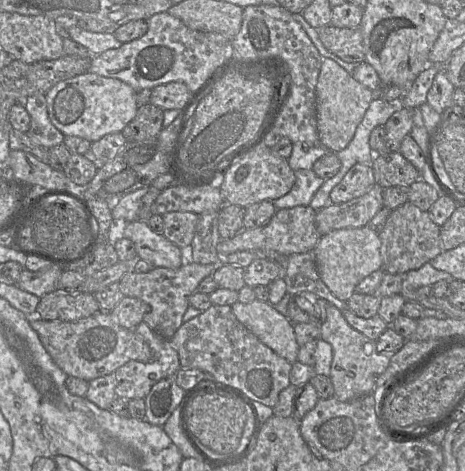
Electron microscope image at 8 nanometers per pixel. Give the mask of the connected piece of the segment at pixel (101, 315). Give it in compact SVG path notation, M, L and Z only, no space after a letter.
M100 310L87 318L74 322L42 320L36 311L34 316L26 317L53 362L67 376L89 382L114 373L128 361L150 361L149 345L136 333L135 329L124 328L114 321L110 312Z

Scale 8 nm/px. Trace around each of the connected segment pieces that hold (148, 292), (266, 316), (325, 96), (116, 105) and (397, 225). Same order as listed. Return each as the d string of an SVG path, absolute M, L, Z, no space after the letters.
M186 260L177 269L154 267L146 273L128 272L118 283L124 296L138 298L150 306L150 312L144 315L143 322L156 334L170 340L184 322L183 315L189 306L190 295L196 292L204 278L213 274L216 266Z
M255 299L245 304L237 301L231 308L238 321L263 344L291 364L297 361L299 346L294 324L269 302Z
M323 58L316 84L317 131L322 145L332 152L343 150L354 137L373 99L373 91L355 80L334 60Z
M87 71L58 82L45 96L48 115L53 125L64 136L77 136L92 143L107 134L122 132L134 119L138 110L136 94L137 92L123 81Z
M409 201L391 211L379 237L385 273L398 275L416 270L443 251L440 227L433 222L428 211L421 210Z

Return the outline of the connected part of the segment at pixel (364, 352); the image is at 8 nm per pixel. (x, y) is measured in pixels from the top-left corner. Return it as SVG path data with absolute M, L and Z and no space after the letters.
M331 303L327 304L326 319L320 325L320 339L329 343L333 349L329 377L333 384L334 397L339 401L348 402L374 393L376 381L387 369L392 355L378 352L376 341L353 329L343 313Z

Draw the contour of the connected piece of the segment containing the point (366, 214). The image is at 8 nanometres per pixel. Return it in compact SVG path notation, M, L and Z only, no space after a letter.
M375 184L363 196L317 210L315 224L319 235L343 228L367 226L383 207L382 194L383 188Z

